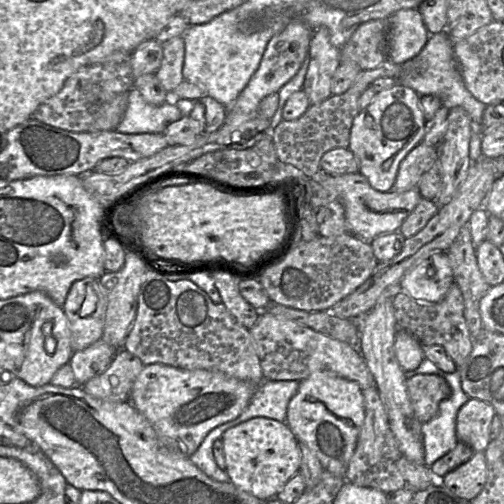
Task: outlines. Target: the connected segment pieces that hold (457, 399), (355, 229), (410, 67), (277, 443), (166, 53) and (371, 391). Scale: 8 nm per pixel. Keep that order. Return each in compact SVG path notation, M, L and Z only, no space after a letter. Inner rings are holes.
M426 357L417 369L404 371L404 373L408 377L419 373L439 375L447 381L452 390L451 395L439 403L437 414L431 420L422 423L424 464L430 467L459 442L456 434L457 414L470 397L461 388L461 377L458 370L453 373L444 372Z
M320 168L311 179L322 185L329 193L336 193L340 197L350 233L367 242L371 242L379 235L399 231L422 198L418 187L401 193L378 191L359 172L332 174Z
M444 31L438 34L431 34L428 42L421 52L413 59L403 63L403 72L398 83L415 90L420 96L433 95L438 97L442 105L448 109L462 107L469 115L473 132L470 137L470 158L477 161L482 155L481 140L483 133L479 127L483 112L487 105L478 101L466 88L459 70L458 61L454 55L454 40Z
M255 417L227 429L220 439L230 481L261 500L274 498L300 470L299 443L286 421Z
M175 36L163 43L163 58L159 69L156 71L156 76L170 94L184 81L184 53L183 36Z
M376 386L363 389L365 419L361 427L356 448L345 474L346 481L358 486L378 489L387 494L399 490L407 483L399 470L399 462L404 457L390 426L388 414Z

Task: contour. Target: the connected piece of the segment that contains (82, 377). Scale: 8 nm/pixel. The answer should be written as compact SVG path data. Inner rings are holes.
M102 339L72 354L69 364L77 385L83 386L91 378L102 374L112 363L118 350Z

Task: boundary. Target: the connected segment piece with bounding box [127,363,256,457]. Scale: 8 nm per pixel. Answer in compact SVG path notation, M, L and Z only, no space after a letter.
M166 364L145 365L135 380L130 399L132 405L152 424L160 437L175 439L182 453L190 457L206 435L217 426L236 419L247 407L256 386L225 374L206 369L182 369Z

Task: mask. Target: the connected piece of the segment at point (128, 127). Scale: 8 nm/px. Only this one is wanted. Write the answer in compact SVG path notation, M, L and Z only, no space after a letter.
M133 87L128 91L127 108L116 131L125 134L164 133L169 124L183 115L179 102L170 99L162 105L152 105Z

